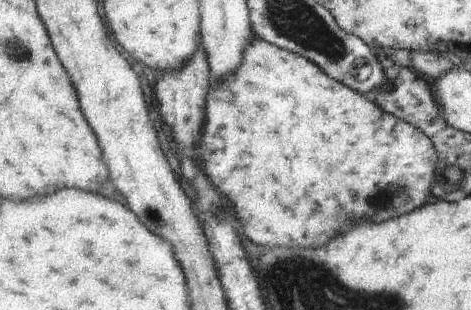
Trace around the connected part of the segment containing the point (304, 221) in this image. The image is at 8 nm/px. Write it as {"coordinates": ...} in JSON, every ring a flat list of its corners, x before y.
{"coordinates":[[255,38,249,44,249,48,245,50,245,56,241,60,241,68,237,68,237,72,229,78,231,80,225,80,219,84,211,82,211,88,207,92,205,132,201,138,201,142,203,142,201,144,201,162,203,162,205,174,209,176,209,180,213,184,217,184,221,194,225,194,233,202,233,208,237,206,237,218,239,218,239,226,243,230,243,236,247,240,251,240,253,244,265,246,265,248,317,248,317,246,323,246,329,238,341,234,345,230,345,226,349,226,349,224,385,222,385,220,397,218,405,212,411,212,417,206,421,208,421,206,425,206,425,202,429,204,433,200,431,188,433,188,435,178,439,178,439,168,437,168,439,156,437,156,437,150,435,150,433,142,429,140,429,136,425,136,419,128,395,118,393,114,387,114,369,96,363,96,361,92,355,92,355,90,347,88,345,84,333,80,311,60]]}

